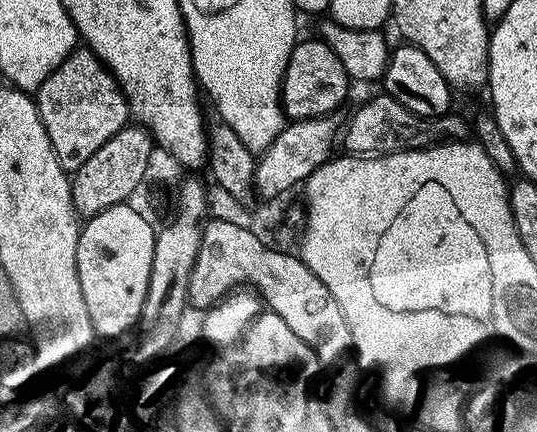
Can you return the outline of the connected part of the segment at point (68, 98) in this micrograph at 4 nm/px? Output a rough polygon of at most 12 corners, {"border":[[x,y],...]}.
{"border":[[74,49],[35,102],[75,172],[130,122],[121,86]]}

